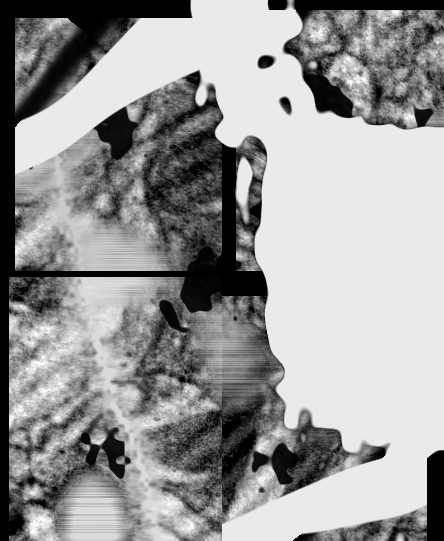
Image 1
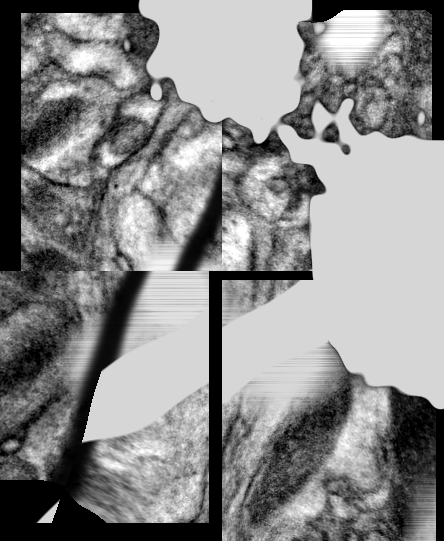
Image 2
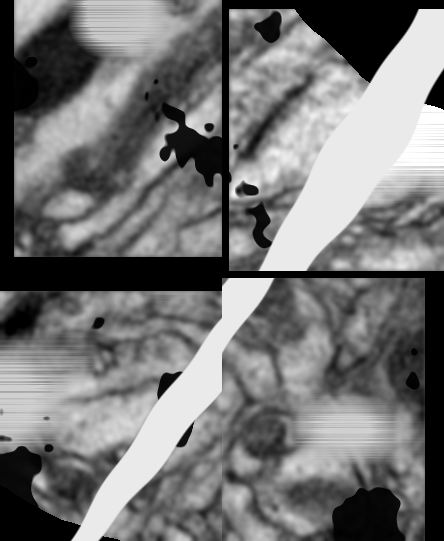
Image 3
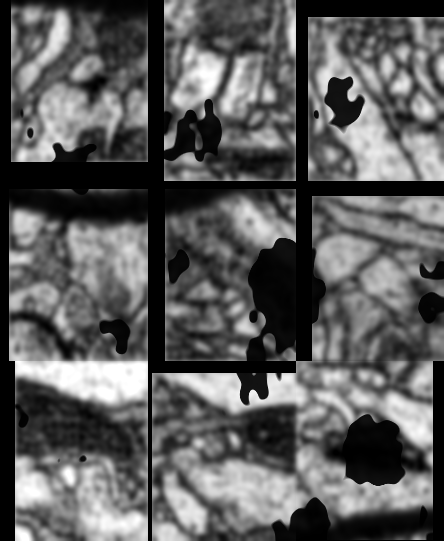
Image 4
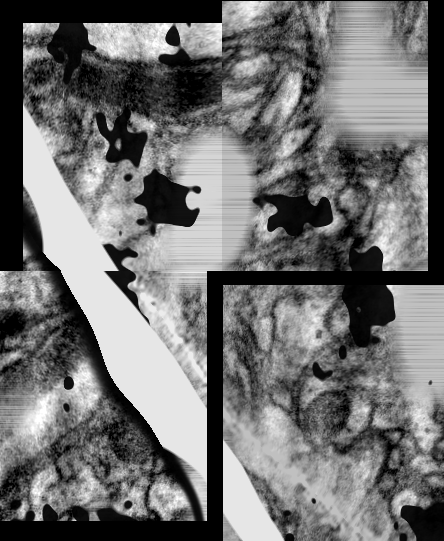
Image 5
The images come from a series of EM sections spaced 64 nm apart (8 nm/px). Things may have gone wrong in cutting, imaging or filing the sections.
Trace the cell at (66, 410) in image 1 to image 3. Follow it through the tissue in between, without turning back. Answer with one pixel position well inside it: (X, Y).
(208, 461)

